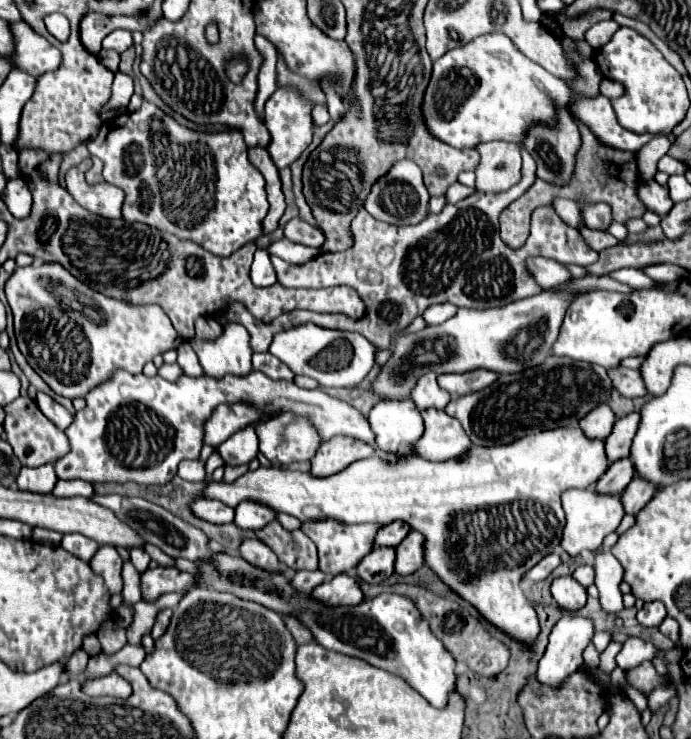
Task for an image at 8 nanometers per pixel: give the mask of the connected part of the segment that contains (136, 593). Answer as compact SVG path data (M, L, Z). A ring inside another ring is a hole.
M124 564L124 570L122 570L122 578L124 578L124 590L122 590L122 596L126 600L126 604L134 604L142 598L142 592L140 592L140 574L136 572L136 568L132 564Z

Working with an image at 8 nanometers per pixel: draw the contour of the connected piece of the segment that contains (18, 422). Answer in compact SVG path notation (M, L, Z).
M20 396L18 400L6 404L4 412L6 412L6 418L4 418L6 440L14 448L14 454L22 462L22 466L38 468L44 464L56 464L56 460L60 460L60 456L68 452L66 434L58 430L46 416L42 416L36 402L30 400L28 396Z

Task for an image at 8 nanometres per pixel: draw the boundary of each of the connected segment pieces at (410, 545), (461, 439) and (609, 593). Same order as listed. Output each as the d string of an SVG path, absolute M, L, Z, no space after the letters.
M410 532L396 546L396 570L394 570L394 574L406 576L406 574L416 572L422 566L422 562L424 562L424 558L422 558L422 544L424 544L422 534Z
M424 410L424 436L412 444L416 456L426 460L450 460L462 456L470 446L470 438L462 430L460 422L448 416L444 410Z
M598 552L594 558L594 584L598 586L599 599L604 612L620 614L622 612L622 594L618 584L622 582L622 566L610 552Z

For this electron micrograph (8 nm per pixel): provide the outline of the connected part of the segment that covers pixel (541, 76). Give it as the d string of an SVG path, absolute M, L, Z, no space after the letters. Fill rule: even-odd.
M484 34L472 40L472 44L464 44L464 48L452 48L440 60L436 60L434 72L424 92L424 100L420 108L422 108L422 116L424 116L424 124L428 132L432 132L432 136L436 136L440 142L450 144L454 148L476 148L478 144L492 142L492 140L522 144L530 128L540 126L540 124L556 126L558 110L566 110L574 122L582 122L584 126L588 126L592 134L596 136L596 140L602 140L602 144L608 144L608 148L636 152L648 140L652 140L652 136L640 136L640 134L634 134L622 128L606 96L588 98L588 96L576 94L564 80L552 76L540 64L520 54L518 48L512 44L512 40L504 34Z

